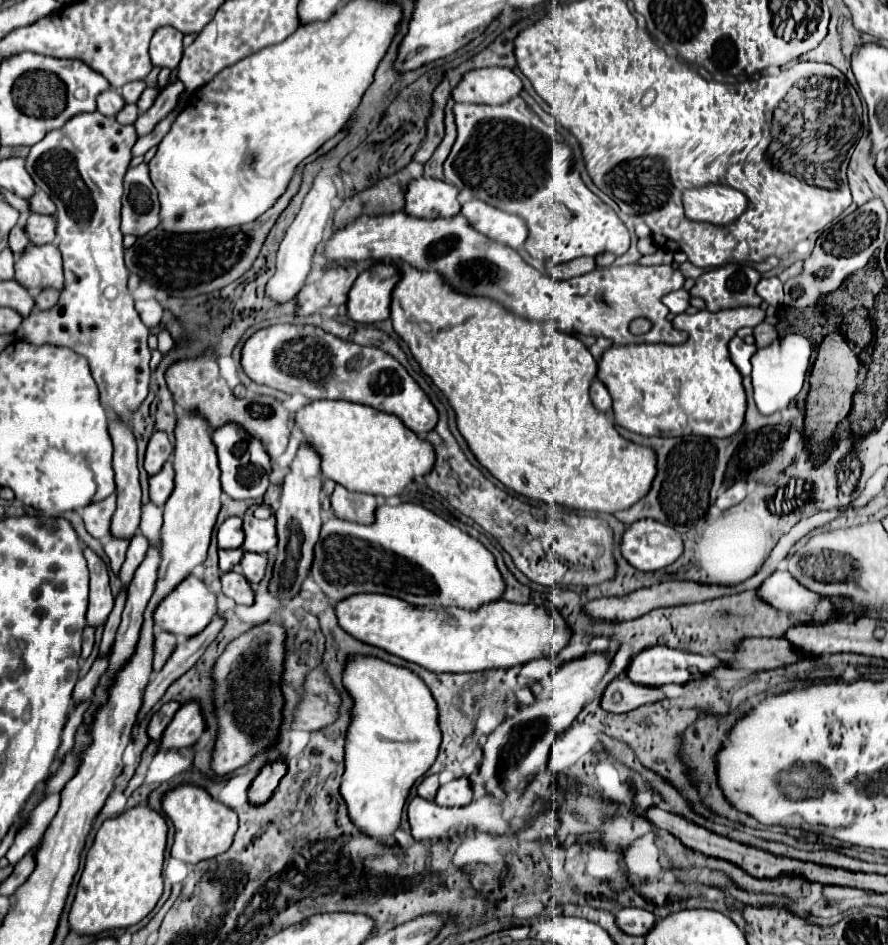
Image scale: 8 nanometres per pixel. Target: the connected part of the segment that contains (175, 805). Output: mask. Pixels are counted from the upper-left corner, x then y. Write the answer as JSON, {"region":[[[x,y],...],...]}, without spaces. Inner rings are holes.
{"region":[[[181,783],[175,789],[167,791],[161,797],[161,809],[173,821],[175,827],[171,855],[185,863],[195,865],[197,861],[217,857],[225,853],[233,843],[233,835],[237,831],[237,813],[227,805],[215,801],[203,787],[195,783]]]}

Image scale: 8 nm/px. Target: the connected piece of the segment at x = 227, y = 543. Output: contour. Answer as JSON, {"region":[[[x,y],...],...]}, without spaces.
{"region":[[[229,517],[217,533],[219,549],[233,549],[243,545],[243,519],[241,517]]]}

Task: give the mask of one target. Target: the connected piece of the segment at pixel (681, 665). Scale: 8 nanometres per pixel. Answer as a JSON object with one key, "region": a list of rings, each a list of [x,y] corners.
{"region":[[[657,645],[657,647],[649,647],[649,649],[643,649],[641,653],[637,653],[631,659],[631,663],[627,665],[625,673],[633,683],[659,687],[659,685],[665,685],[665,683],[681,685],[681,683],[687,683],[691,679],[701,679],[709,669],[719,667],[719,665],[721,665],[721,661],[713,655],[711,657],[701,657],[701,655],[685,653],[685,651],[679,651],[679,649],[669,649],[665,645]]]}

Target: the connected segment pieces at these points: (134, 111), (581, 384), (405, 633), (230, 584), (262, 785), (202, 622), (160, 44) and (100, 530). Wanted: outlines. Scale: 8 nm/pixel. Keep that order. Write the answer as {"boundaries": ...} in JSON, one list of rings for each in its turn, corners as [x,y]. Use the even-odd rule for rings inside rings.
{"boundaries":[[[[125,105],[125,109],[121,109],[121,113],[117,113],[115,119],[117,119],[121,125],[133,125],[133,123],[137,121],[137,117],[139,117],[137,105]]],[[[397,263],[397,267],[401,269],[401,281],[397,283],[397,289],[395,289],[393,301],[391,301],[393,327],[403,337],[403,341],[407,341],[407,345],[409,345],[413,357],[419,361],[421,369],[449,397],[449,403],[457,413],[457,427],[459,427],[461,435],[467,439],[469,449],[473,451],[477,461],[483,467],[487,467],[495,479],[499,479],[507,489],[511,489],[515,493],[521,493],[529,499],[563,505],[567,509],[595,511],[595,513],[617,513],[617,511],[629,509],[651,491],[653,479],[657,475],[657,455],[651,447],[635,445],[635,443],[623,439],[619,435],[619,431],[615,429],[613,419],[609,419],[607,413],[599,411],[593,405],[593,401],[589,397],[589,387],[591,387],[591,381],[597,375],[597,361],[593,359],[589,349],[577,337],[557,331],[551,321],[535,323],[535,321],[515,317],[513,313],[505,311],[501,305],[497,305],[495,301],[489,301],[485,297],[465,297],[465,295],[453,293],[453,289],[443,285],[443,281],[441,281],[441,277],[437,277],[437,273],[417,271],[407,263]]],[[[367,593],[361,597],[349,597],[349,601],[341,601],[341,605],[337,605],[337,619],[341,629],[345,629],[351,637],[385,649],[435,673],[467,673],[523,665],[547,655],[559,655],[569,639],[569,627],[561,615],[531,603],[517,605],[503,599],[485,603],[477,611],[461,607],[449,607],[449,611],[441,611],[419,609],[397,597]],[[551,627],[555,627],[559,633],[553,635]]],[[[239,571],[223,573],[221,583],[223,583],[223,595],[231,597],[237,605],[253,605],[253,597],[255,597],[253,587]]],[[[277,759],[277,761],[269,761],[261,773],[253,779],[251,787],[249,787],[249,801],[255,805],[261,805],[263,801],[267,801],[273,791],[277,789],[281,777],[287,773],[287,761],[285,759]]],[[[187,575],[153,611],[153,623],[155,627],[181,635],[181,637],[193,637],[199,631],[203,631],[207,627],[207,623],[211,621],[211,617],[217,613],[217,597],[207,589],[207,585],[195,577],[195,575]]],[[[169,25],[159,27],[151,39],[149,55],[153,65],[175,69],[183,55],[183,33]]],[[[113,493],[111,497],[91,503],[83,509],[83,521],[85,521],[85,529],[95,537],[95,539],[103,539],[111,535],[111,519],[117,507],[117,493]]]]}

